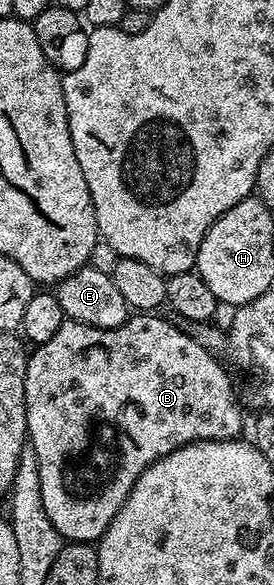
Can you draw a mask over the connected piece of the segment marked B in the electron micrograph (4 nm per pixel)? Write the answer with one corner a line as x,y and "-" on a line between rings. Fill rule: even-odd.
133,313
123,325
115,329
99,329
66,321
59,325
51,341
43,341
32,348
25,364
25,412
27,413
27,441
34,446
38,457
39,483
42,485
43,506
51,523
60,533
61,538
71,543
93,543
101,538
102,533
111,525
115,513
127,501
135,481
155,460
162,459
167,453
179,449
188,443
211,441
212,439
236,439
241,432
241,407
237,404
237,395
233,392
233,383
225,372
222,360
207,353
200,345
195,345
187,333
177,328
176,322
168,323
160,319
157,313

